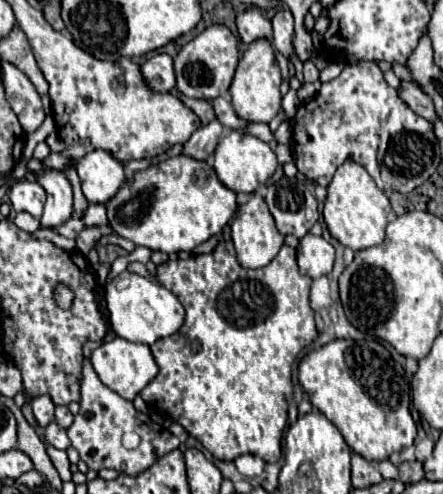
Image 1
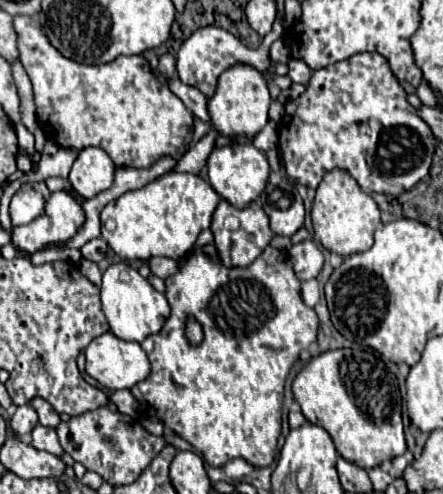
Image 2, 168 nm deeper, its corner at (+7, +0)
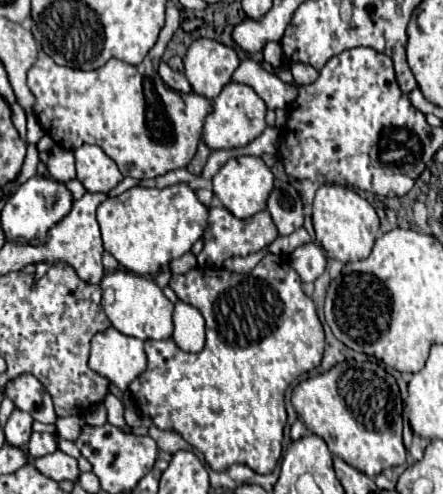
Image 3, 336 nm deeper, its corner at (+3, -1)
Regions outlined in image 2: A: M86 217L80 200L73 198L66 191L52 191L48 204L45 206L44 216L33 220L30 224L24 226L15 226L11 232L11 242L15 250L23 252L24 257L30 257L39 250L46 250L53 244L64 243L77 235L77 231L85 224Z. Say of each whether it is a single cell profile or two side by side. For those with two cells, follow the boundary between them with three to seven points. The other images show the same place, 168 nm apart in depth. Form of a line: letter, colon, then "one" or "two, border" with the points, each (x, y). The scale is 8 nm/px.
A: one

